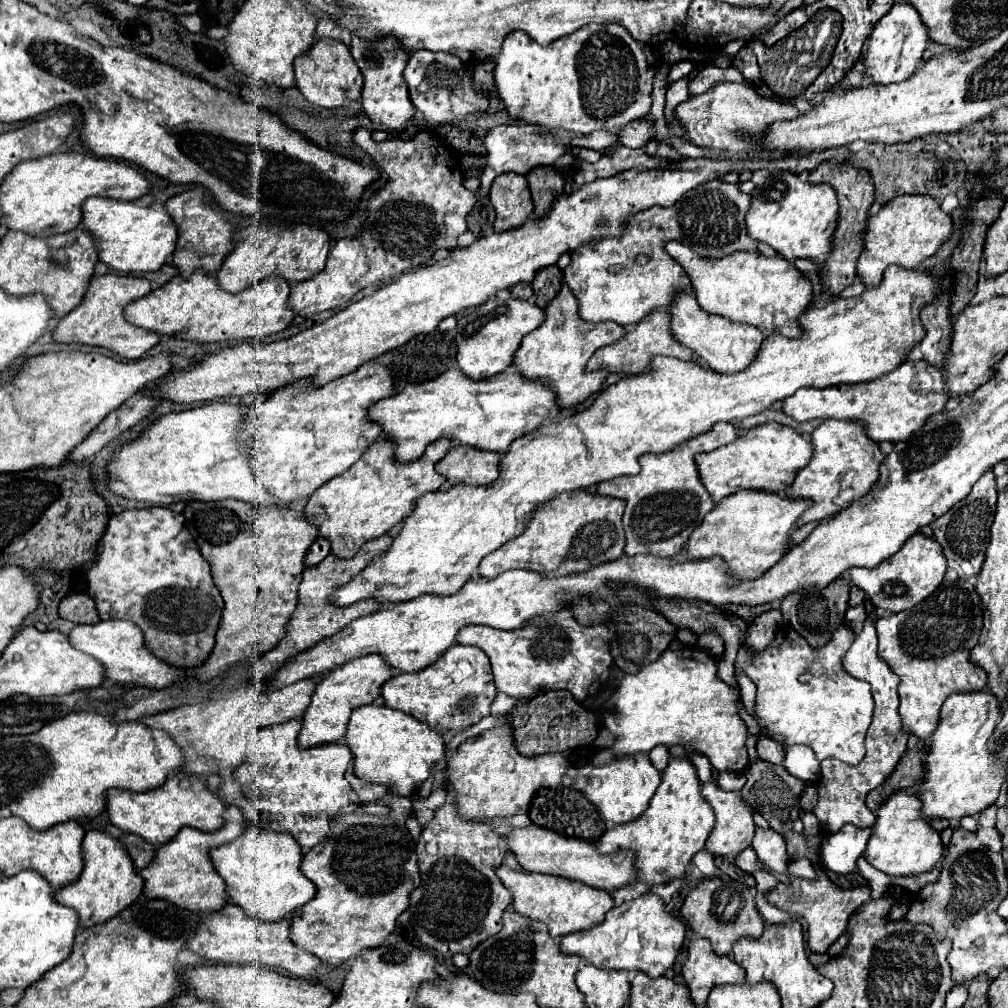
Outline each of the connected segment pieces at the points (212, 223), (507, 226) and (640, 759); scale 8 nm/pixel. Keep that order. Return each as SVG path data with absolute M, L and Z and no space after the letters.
M197 188L167 200L167 212L177 222L177 228L179 228L179 240L173 252L173 264L179 268L181 276L189 276L195 268L205 268L211 272L219 270L225 256L235 246L233 244L235 226L225 218L225 214L219 208L205 204L203 194Z
M517 172L501 174L493 180L489 192L491 204L497 212L495 232L505 232L521 226L533 214L533 200L525 176Z
M647 754L621 756L611 760L609 764L593 768L585 796L599 808L599 812L607 820L615 824L625 824L639 818L647 810L647 804L653 798L659 782L661 782L661 772L651 764Z

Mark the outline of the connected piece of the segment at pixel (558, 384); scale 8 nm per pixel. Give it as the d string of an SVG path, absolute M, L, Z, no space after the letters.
M565 282L561 286L561 292L553 300L549 300L545 314L547 314L545 322L523 338L521 348L517 350L513 362L523 376L529 376L531 380L533 378L541 380L547 386L551 386L557 392L557 398L561 400L559 402L561 408L565 410L601 390L609 372L607 370L587 372L587 362L595 350L615 344L617 340L621 340L621 336L627 334L627 330L615 322L599 322L599 324L585 322L579 316L579 304L577 298L573 298L573 290Z

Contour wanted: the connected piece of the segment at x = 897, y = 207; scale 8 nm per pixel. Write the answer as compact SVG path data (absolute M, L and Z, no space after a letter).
M897 196L881 208L879 214L869 216L865 232L865 248L857 260L857 274L865 286L877 286L883 278L883 272L891 264L905 268L917 268L921 262L931 258L945 240L953 234L953 220L947 212L941 210L937 200L931 196Z

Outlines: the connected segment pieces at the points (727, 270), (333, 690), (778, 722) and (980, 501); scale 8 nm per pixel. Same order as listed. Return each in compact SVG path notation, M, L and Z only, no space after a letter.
M675 240L669 242L665 250L689 274L691 284L695 288L695 296L703 310L729 318L733 322L753 324L755 328L761 328L761 332L765 334L775 332L785 338L803 336L799 316L805 314L813 300L813 284L785 258L735 252L731 256L725 256L723 260L705 260L697 256L691 248Z
M363 656L357 660L351 660L349 664L343 664L331 672L327 672L309 704L309 708L303 714L303 726L299 734L299 744L303 748L315 746L315 744L327 744L327 742L341 742L345 738L345 728L349 722L349 716L355 708L373 704L377 696L381 694L381 686L391 678L389 664L381 660L381 656Z
M841 624L835 630L829 644L825 644L823 648L811 648L807 640L803 640L803 636L799 636L793 628L783 628L777 632L775 640L769 644L765 652L751 656L743 648L739 650L735 668L749 674L749 678L757 684L755 714L779 744L783 746L805 744L815 752L817 760L837 758L847 764L857 764L865 756L865 734L873 716L871 688L869 682L849 676L841 666L841 658L851 648L853 638L855 634L845 624Z
M987 470L973 486L973 490L965 496L965 500L957 502L949 512L945 512L941 518L931 522L935 540L943 546L943 554L951 568L955 568L961 576L961 562L969 560L975 568L975 574L981 572L981 564L985 562L985 548L989 546L989 532L995 518L997 508L997 490L995 490L995 474L993 470Z

